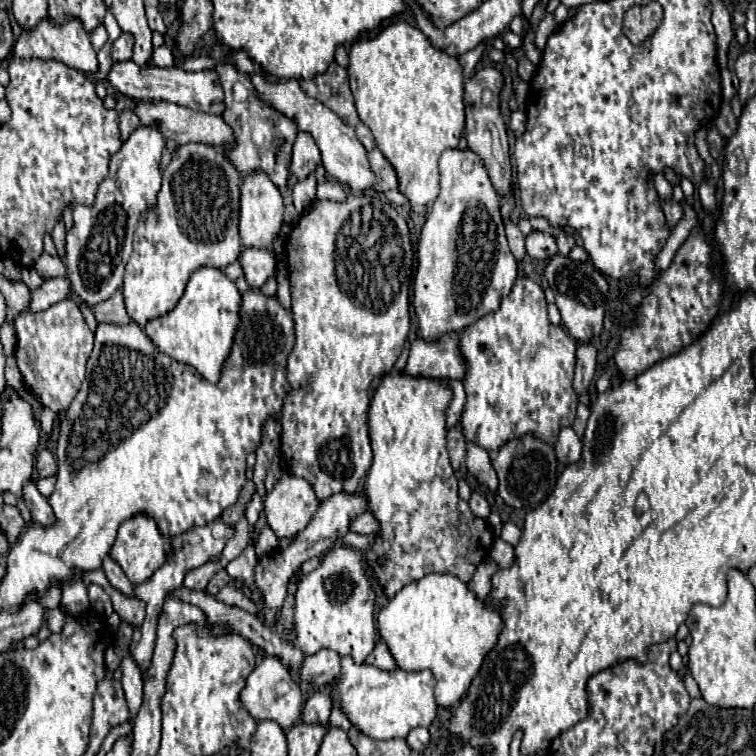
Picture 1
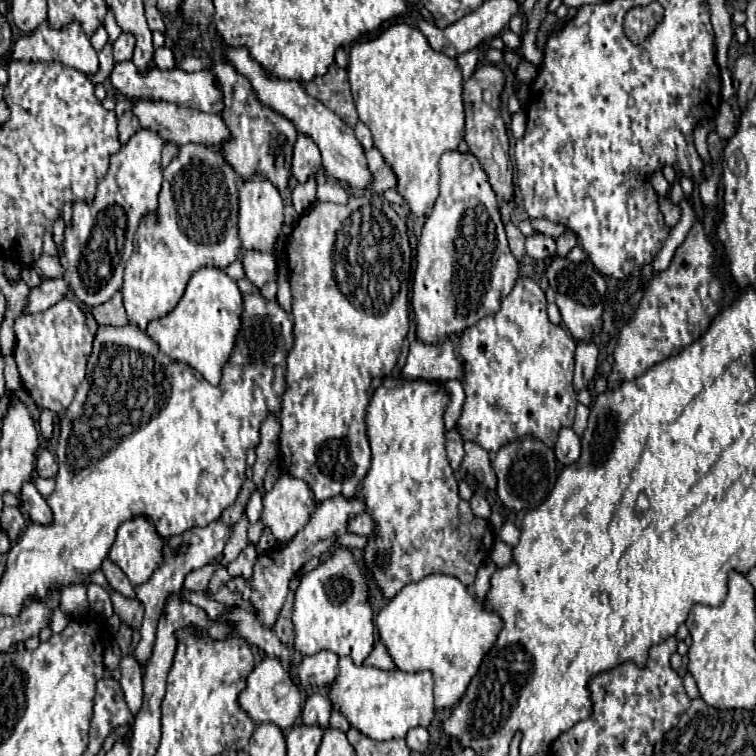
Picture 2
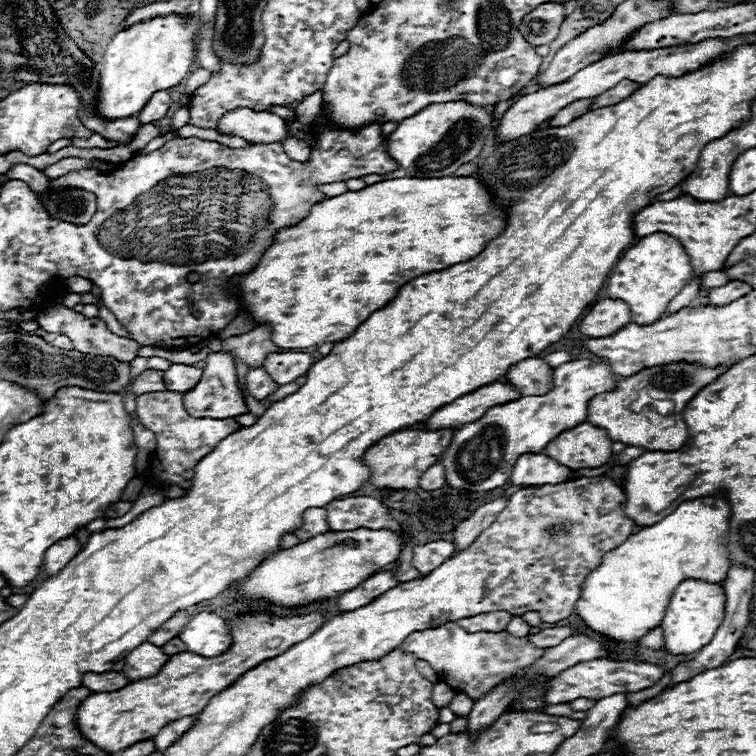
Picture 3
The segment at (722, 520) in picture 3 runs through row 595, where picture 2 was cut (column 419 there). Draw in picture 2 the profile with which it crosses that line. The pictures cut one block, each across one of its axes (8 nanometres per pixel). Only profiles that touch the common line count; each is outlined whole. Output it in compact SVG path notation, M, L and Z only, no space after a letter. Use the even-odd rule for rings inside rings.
M432 574L422 578L420 582L406 584L378 614L376 628L380 634L380 640L384 642L390 658L394 660L396 668L402 672L422 672L430 670L434 676L434 704L436 710L446 710L458 704L460 696L464 694L466 686L470 684L472 676L476 674L484 654L492 648L496 642L498 632L502 630L502 620L494 612L486 612L480 602L476 602L468 588L456 580L454 576L444 574Z

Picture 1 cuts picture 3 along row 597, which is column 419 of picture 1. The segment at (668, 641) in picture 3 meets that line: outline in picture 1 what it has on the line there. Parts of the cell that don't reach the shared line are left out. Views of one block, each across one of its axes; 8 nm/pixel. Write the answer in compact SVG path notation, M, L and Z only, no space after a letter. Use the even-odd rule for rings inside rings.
M350 656L340 660L340 676L332 686L332 702L348 716L354 728L374 740L406 738L406 734L416 726L430 726L436 716L434 702L434 676L432 672L404 672L392 670L384 672L376 666L354 664Z

